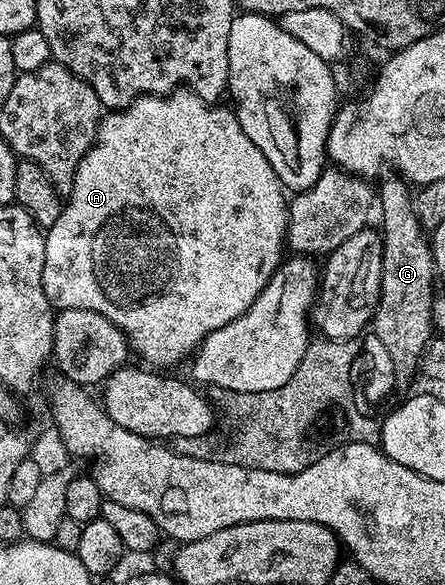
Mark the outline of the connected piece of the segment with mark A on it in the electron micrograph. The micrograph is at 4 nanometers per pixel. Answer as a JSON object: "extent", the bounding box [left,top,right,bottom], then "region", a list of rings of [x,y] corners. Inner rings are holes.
{"extent":[42,88,288,368],"region":[[[179,88],[179,89],[177,89],[177,90],[175,90],[175,91],[173,91],[173,92],[171,92],[171,93],[169,93],[169,94],[167,94],[167,95],[165,95],[165,96],[163,96],[163,95],[161,95],[161,94],[143,94],[143,95],[142,95],[142,97],[141,97],[141,98],[137,98],[137,100],[136,100],[136,101],[135,101],[135,102],[133,102],[133,104],[131,104],[131,106],[126,106],[126,107],[125,107],[125,108],[123,108],[123,109],[122,109],[122,110],[111,110],[111,111],[109,111],[109,113],[107,113],[107,114],[106,114],[106,115],[105,115],[105,117],[103,117],[103,119],[102,119],[102,123],[101,123],[101,124],[100,124],[100,125],[99,125],[99,126],[98,126],[98,137],[97,137],[97,138],[95,138],[95,140],[94,140],[94,143],[93,143],[93,144],[92,144],[92,148],[91,148],[91,149],[90,149],[90,151],[88,151],[88,152],[87,152],[87,153],[86,153],[86,154],[85,154],[85,155],[84,155],[84,157],[82,157],[82,159],[81,159],[81,160],[80,160],[80,164],[79,164],[79,165],[78,165],[78,167],[77,167],[77,168],[76,168],[76,172],[75,172],[75,173],[74,173],[74,183],[73,183],[73,184],[72,184],[72,188],[71,188],[71,189],[70,189],[70,192],[69,192],[69,195],[68,195],[68,201],[67,201],[67,202],[66,202],[66,203],[65,203],[65,205],[63,205],[63,207],[62,207],[62,211],[61,211],[61,212],[60,212],[60,216],[59,216],[59,217],[58,217],[58,219],[57,219],[57,220],[56,220],[56,224],[52,224],[52,225],[51,225],[51,226],[49,226],[49,227],[48,227],[48,229],[47,229],[47,230],[46,230],[46,231],[45,231],[45,235],[46,235],[46,247],[45,247],[45,248],[44,248],[44,256],[45,256],[45,257],[46,257],[46,263],[45,263],[45,264],[44,264],[44,272],[43,272],[43,273],[42,273],[42,283],[43,283],[43,284],[44,284],[44,292],[45,292],[45,293],[46,293],[46,295],[47,295],[47,296],[48,296],[48,300],[49,300],[49,301],[50,301],[50,305],[51,305],[51,306],[53,306],[53,307],[55,307],[55,308],[57,308],[57,309],[58,309],[58,310],[67,310],[67,309],[68,309],[68,308],[84,308],[84,309],[85,309],[85,310],[91,310],[91,311],[92,311],[92,312],[100,312],[100,316],[104,316],[104,317],[105,317],[105,318],[107,318],[107,319],[108,319],[108,320],[112,320],[112,324],[116,324],[116,328],[120,328],[120,332],[121,332],[121,333],[122,333],[122,334],[125,334],[125,335],[126,335],[126,340],[127,340],[127,342],[129,342],[129,344],[130,344],[130,348],[131,348],[131,351],[133,351],[133,353],[134,353],[134,354],[135,354],[135,355],[137,355],[137,354],[139,354],[139,356],[140,356],[140,357],[142,357],[142,358],[143,358],[143,360],[144,360],[144,361],[146,361],[146,362],[143,362],[143,363],[146,363],[146,364],[149,364],[149,365],[150,365],[150,366],[151,366],[151,367],[154,367],[154,368],[170,368],[170,367],[166,367],[166,366],[174,366],[174,365],[176,365],[176,364],[177,364],[177,362],[182,362],[182,361],[183,361],[183,362],[182,362],[182,363],[185,363],[185,362],[186,362],[186,361],[187,361],[187,359],[189,359],[189,358],[190,358],[190,357],[191,357],[191,355],[193,355],[193,354],[194,354],[194,353],[195,353],[195,351],[197,351],[197,349],[198,349],[198,347],[199,347],[199,346],[201,346],[201,344],[202,344],[202,342],[203,342],[203,341],[204,341],[204,340],[205,340],[205,338],[207,338],[207,336],[208,336],[208,335],[209,335],[209,334],[211,334],[211,333],[212,333],[212,332],[216,332],[216,328],[224,328],[224,324],[228,324],[228,323],[229,323],[229,322],[231,322],[231,321],[232,321],[232,320],[236,320],[236,316],[240,316],[240,315],[241,315],[241,314],[242,314],[242,313],[243,313],[243,312],[244,312],[244,311],[245,311],[245,310],[246,310],[246,309],[248,309],[248,307],[249,307],[249,306],[250,306],[250,305],[252,305],[252,303],[254,303],[254,301],[255,301],[255,300],[256,300],[256,296],[260,296],[260,292],[261,292],[261,291],[262,291],[262,290],[263,290],[263,289],[264,289],[264,287],[265,287],[265,286],[266,286],[266,285],[267,285],[267,284],[268,284],[268,280],[269,280],[269,279],[270,279],[270,277],[271,277],[271,276],[273,276],[273,275],[274,275],[274,274],[275,274],[275,272],[277,272],[277,270],[278,270],[278,267],[279,267],[279,265],[280,265],[280,263],[281,263],[281,262],[282,262],[282,261],[283,261],[283,258],[284,258],[284,253],[283,253],[283,254],[282,254],[282,246],[283,246],[283,250],[284,250],[284,243],[285,243],[285,242],[286,242],[286,241],[287,241],[287,236],[286,236],[286,228],[287,228],[287,224],[286,224],[286,215],[287,215],[287,213],[288,213],[288,194],[287,194],[287,191],[286,191],[286,190],[285,190],[285,189],[284,189],[284,187],[283,187],[283,185],[282,185],[282,182],[281,182],[281,180],[279,180],[279,179],[278,179],[278,177],[277,177],[277,176],[276,176],[276,172],[272,172],[272,164],[268,164],[268,160],[267,160],[267,159],[266,159],[266,157],[264,157],[264,152],[260,152],[260,148],[256,148],[256,144],[252,144],[252,140],[248,140],[248,135],[247,135],[247,134],[246,134],[246,133],[245,133],[245,132],[244,132],[244,128],[240,128],[240,120],[239,120],[239,119],[238,119],[238,115],[237,115],[237,113],[235,113],[235,111],[234,111],[234,110],[233,110],[233,109],[230,109],[230,108],[227,108],[227,110],[225,110],[225,108],[224,108],[224,107],[222,107],[222,104],[211,104],[211,103],[208,103],[208,102],[206,102],[206,101],[205,101],[205,100],[204,100],[204,99],[202,99],[202,98],[201,98],[201,97],[200,97],[200,96],[196,96],[196,95],[195,95],[195,94],[194,94],[194,91],[193,91],[193,90],[191,90],[191,89],[189,89],[189,88]]]}

